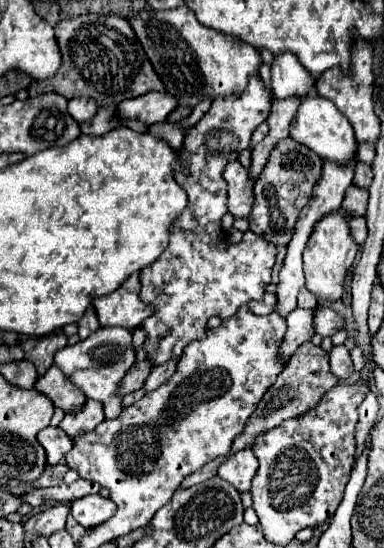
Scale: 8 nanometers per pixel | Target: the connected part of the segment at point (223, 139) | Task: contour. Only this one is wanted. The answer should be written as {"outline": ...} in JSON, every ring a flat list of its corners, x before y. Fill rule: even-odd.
{"outline":[[259,76,249,78,249,86,243,94,237,96,227,96,227,98,215,98,209,112,193,126,187,130,185,140,183,140,183,150,177,152,179,160,179,170,175,178,181,182,181,186,187,190,189,202,183,214,173,222,171,226,171,242,167,250,157,258,157,262,145,266,141,270,141,302,153,306,153,314,147,318,147,322,141,326,145,328,145,342,143,348,147,352,149,362,153,366,165,364,173,358,179,358,185,344,205,338,207,330,207,318,211,316,233,316,239,306,251,302,251,300,261,300,265,294,265,286,271,282,271,270,275,264,277,250,275,246,262,236,248,230,244,233,242,240,237,244,229,244,225,240,225,232,221,228,221,218,227,212,227,186,225,178,221,178,225,170,225,162,233,162,239,158,239,154,249,148,251,144,251,134,253,130,267,120,271,106,269,106,269,92,265,90,263,82],[229,130,239,138,239,142,229,142]]}

